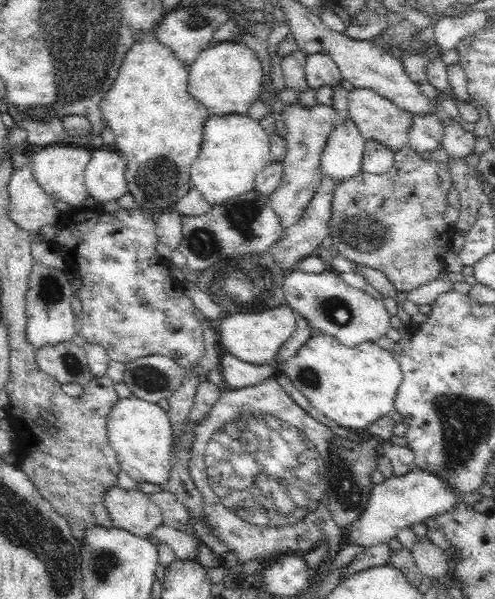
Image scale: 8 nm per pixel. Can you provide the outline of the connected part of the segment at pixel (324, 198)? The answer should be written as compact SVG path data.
M323 177L319 188L304 215L295 226L292 226L284 235L284 239L279 246L272 245L272 257L276 259L276 264L280 265L287 273L295 269L299 261L307 256L315 254L316 247L323 242L325 237L330 234L330 224L332 221L332 204L334 199L334 192L338 187L337 180Z

